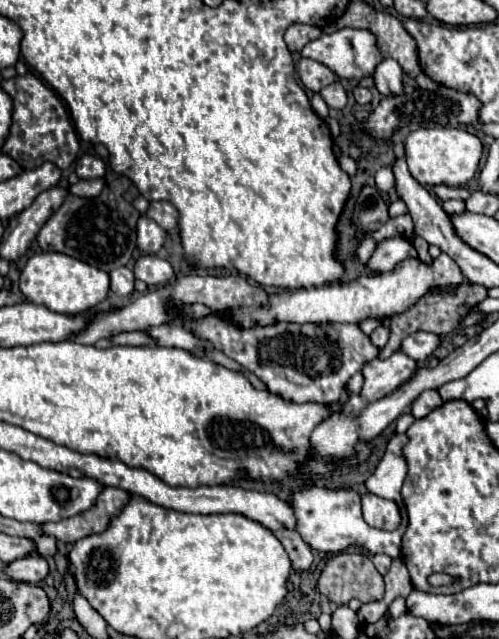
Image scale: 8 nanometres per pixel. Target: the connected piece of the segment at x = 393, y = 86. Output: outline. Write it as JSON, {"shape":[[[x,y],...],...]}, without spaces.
{"shape":[[[391,58],[381,60],[381,64],[375,68],[373,72],[373,82],[377,86],[377,90],[383,96],[391,96],[391,94],[401,94],[403,92],[403,70],[399,68],[399,64]]]}

